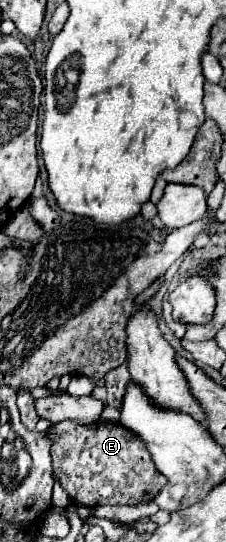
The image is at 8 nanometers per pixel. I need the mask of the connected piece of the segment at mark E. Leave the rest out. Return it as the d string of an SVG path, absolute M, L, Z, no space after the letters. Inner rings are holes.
M60 422L52 426L52 464L54 464L54 476L64 486L64 490L70 494L70 500L80 506L124 506L124 504L140 504L150 502L166 484L166 476L160 474L154 466L154 460L150 452L146 450L146 444L128 428L124 428L118 422L96 422L96 424L76 424L76 422Z

